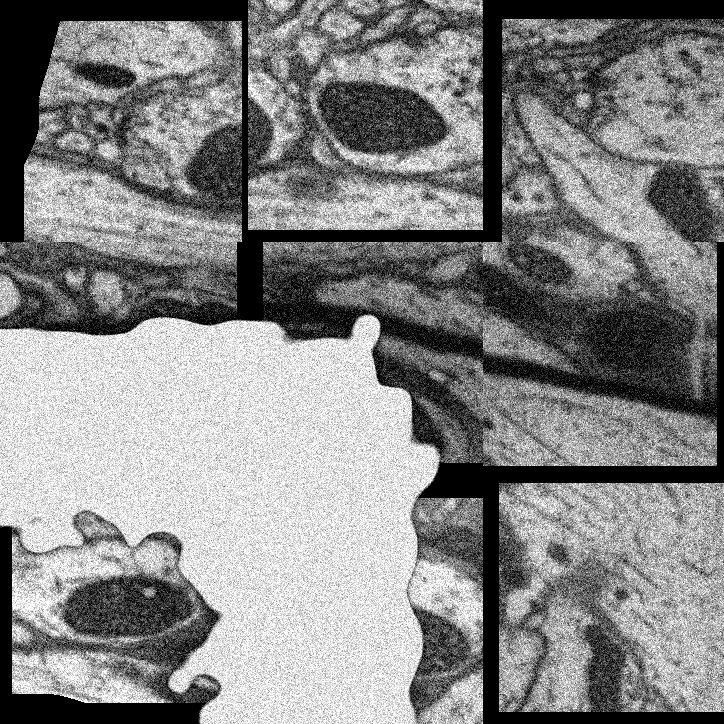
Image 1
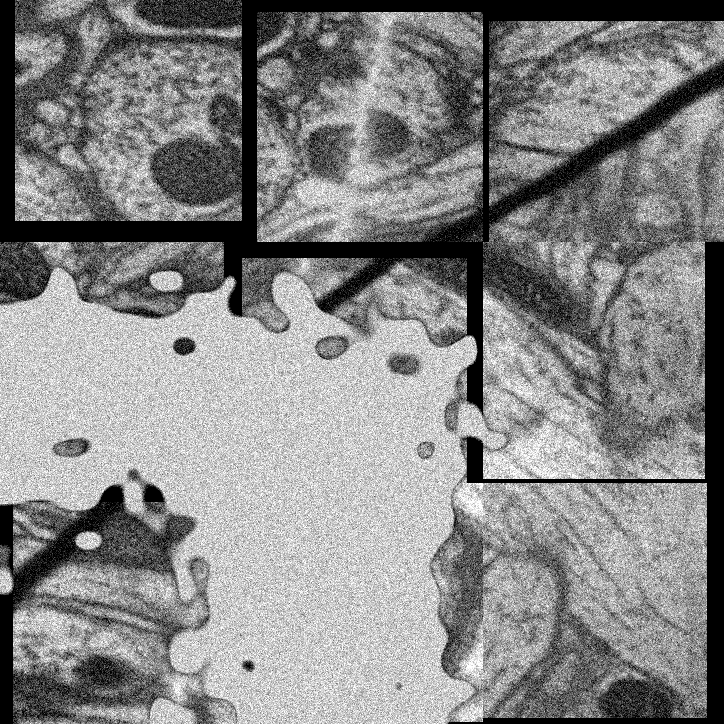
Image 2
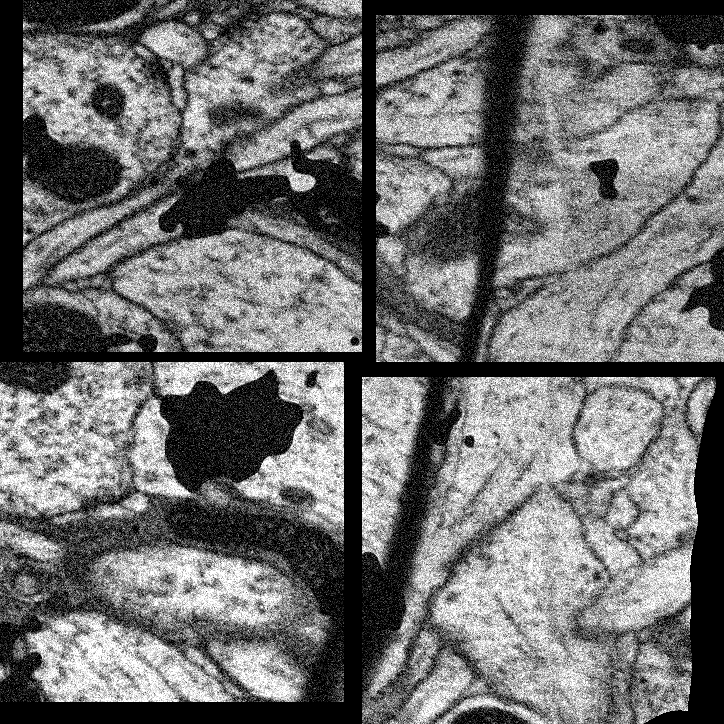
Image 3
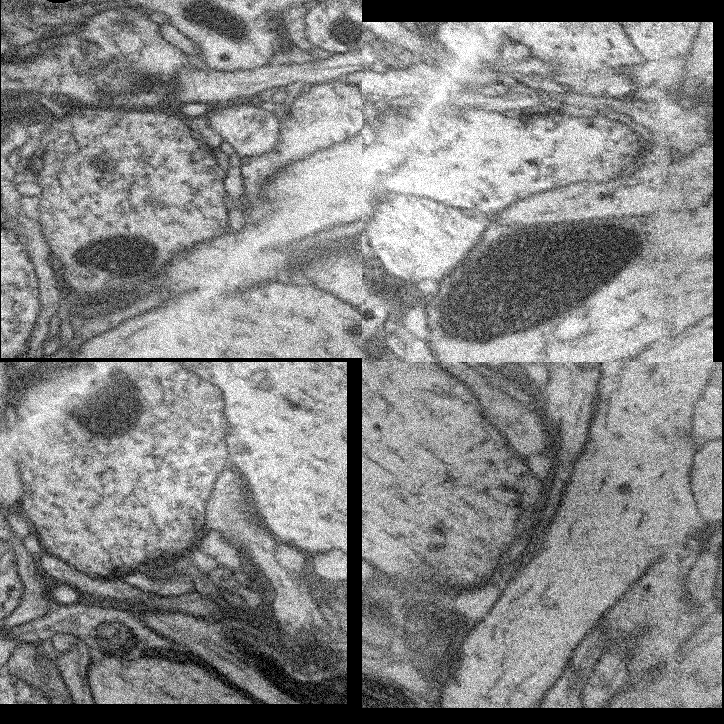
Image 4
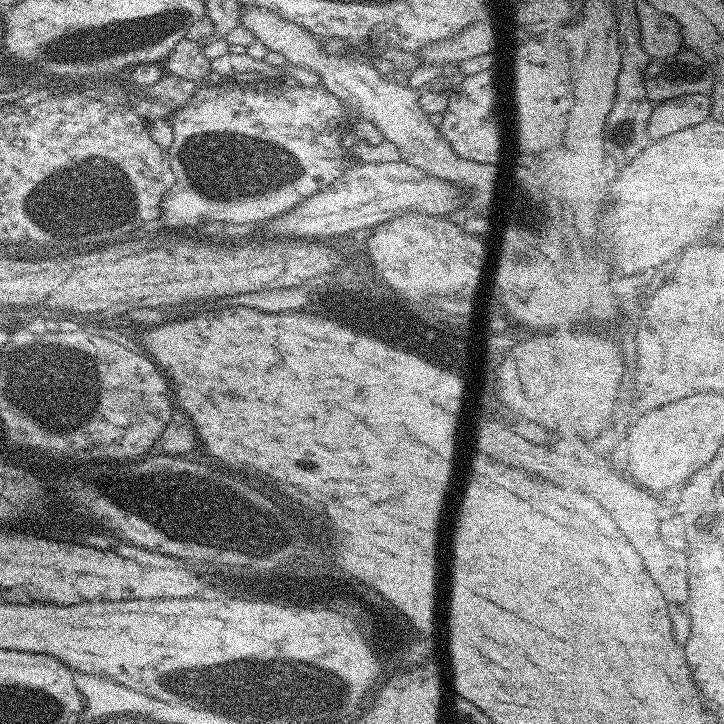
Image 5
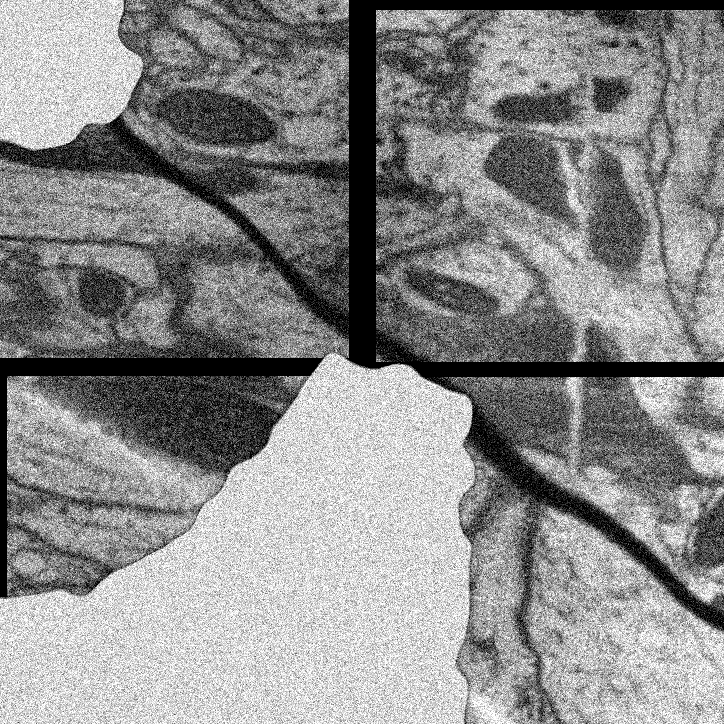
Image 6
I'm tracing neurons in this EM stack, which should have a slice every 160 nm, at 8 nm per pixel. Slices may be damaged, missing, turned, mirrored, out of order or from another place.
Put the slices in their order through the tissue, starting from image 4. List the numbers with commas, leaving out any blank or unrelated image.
4, 3, 2, 5, 1, 6

